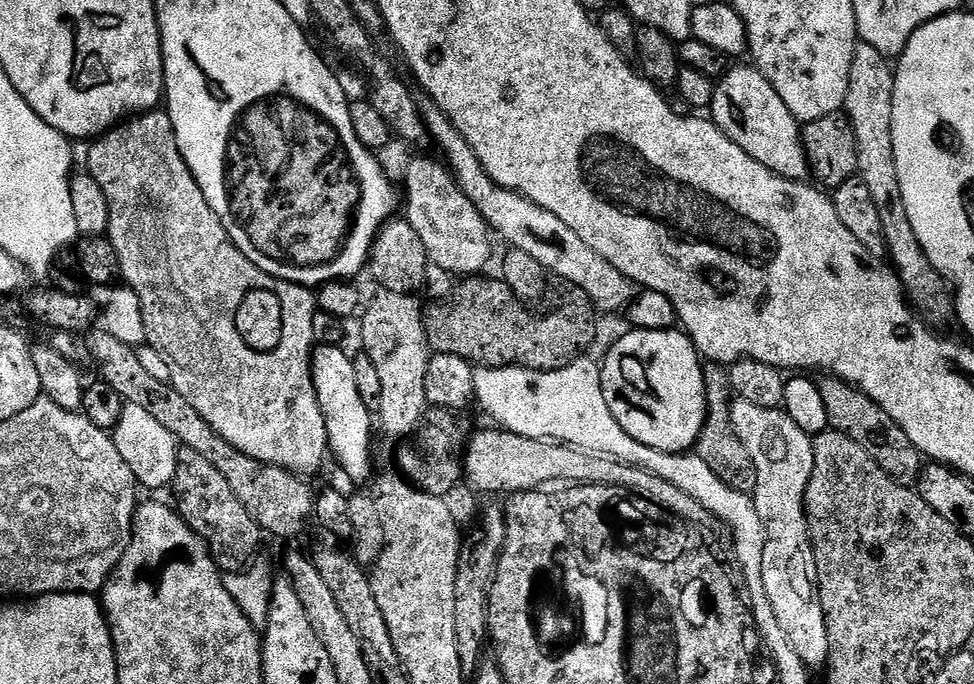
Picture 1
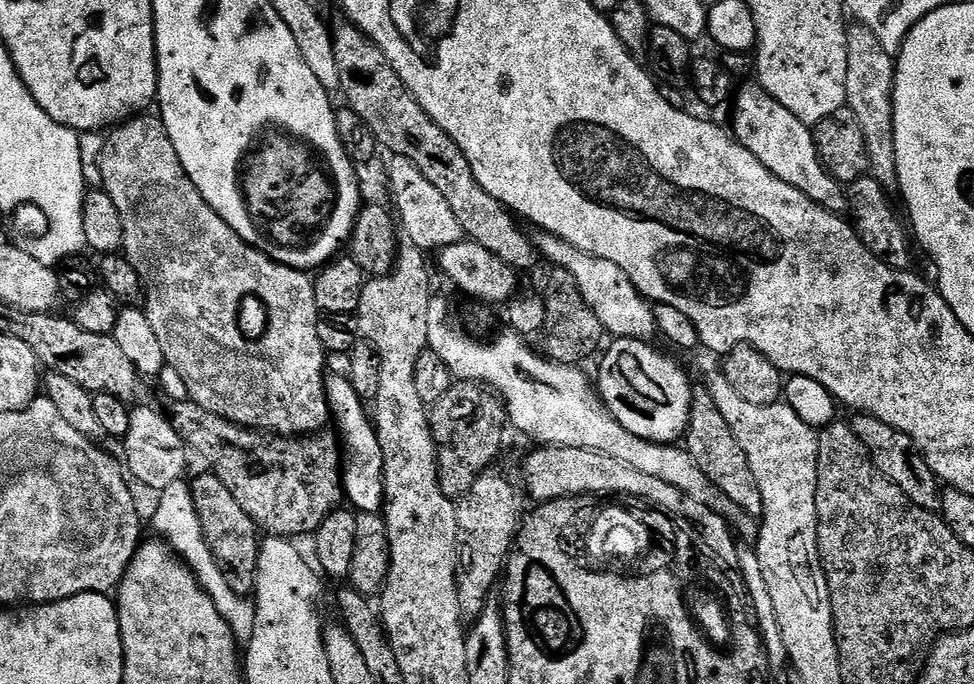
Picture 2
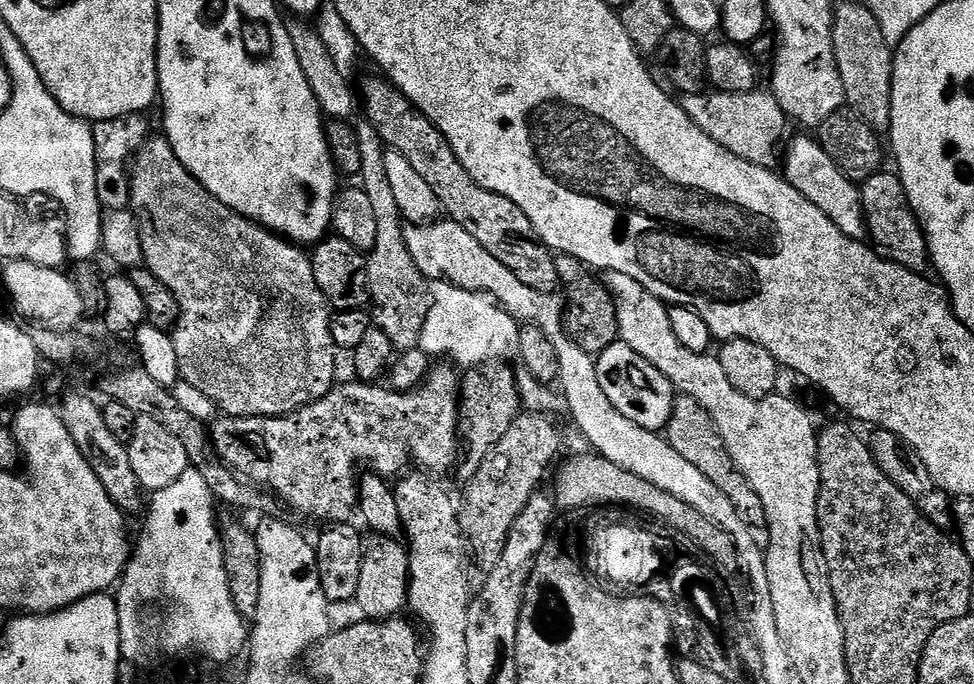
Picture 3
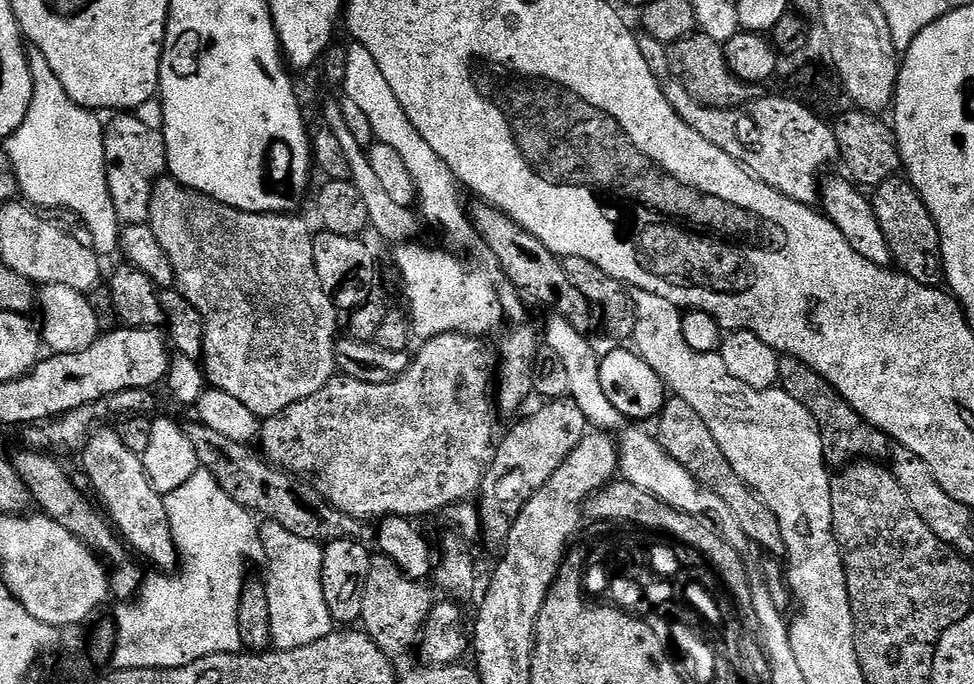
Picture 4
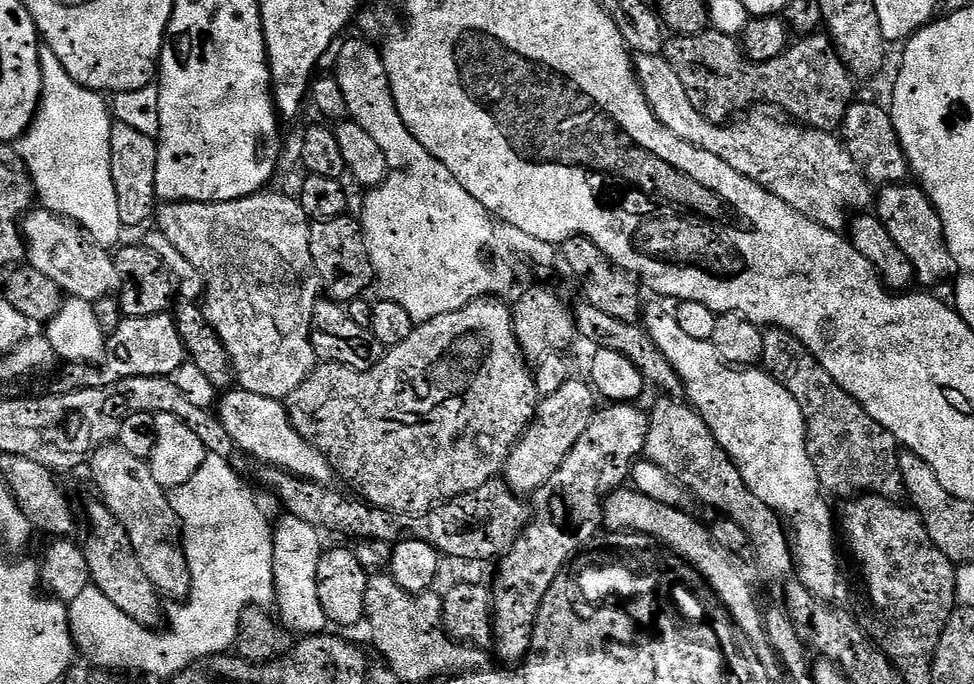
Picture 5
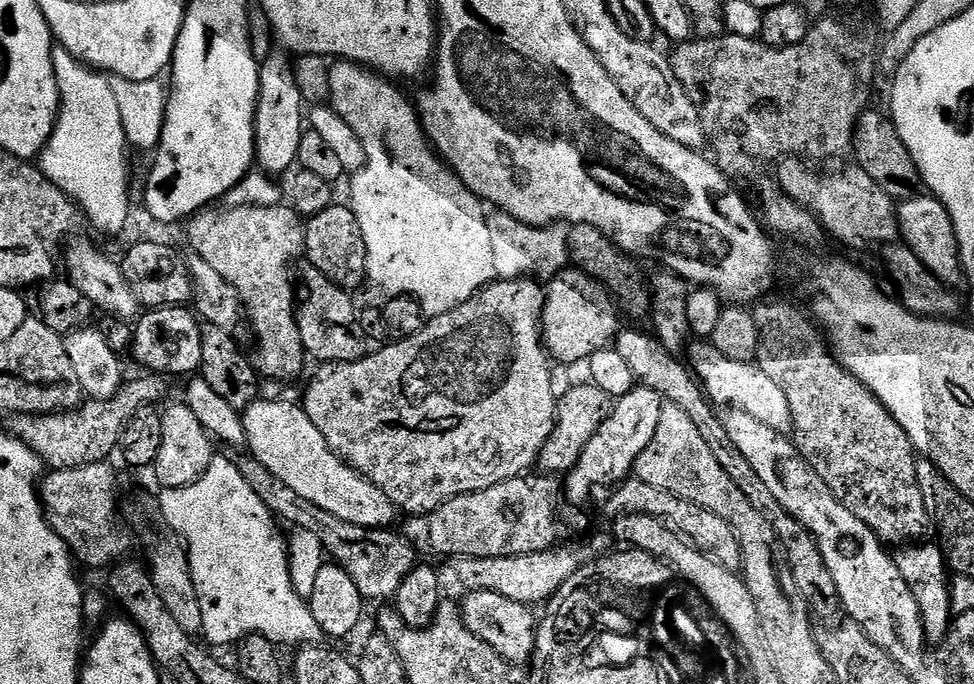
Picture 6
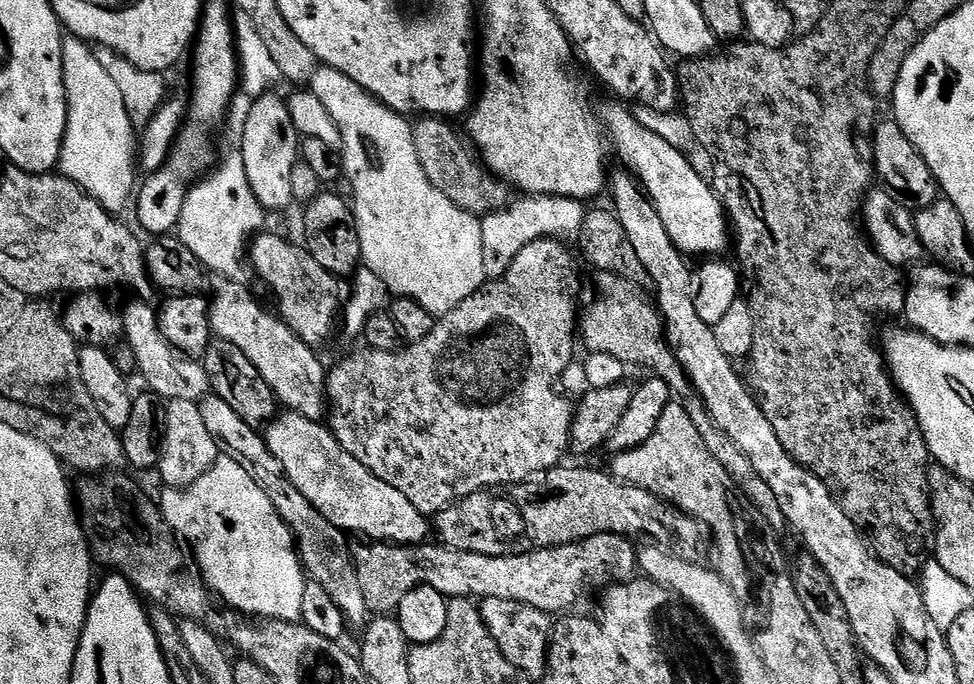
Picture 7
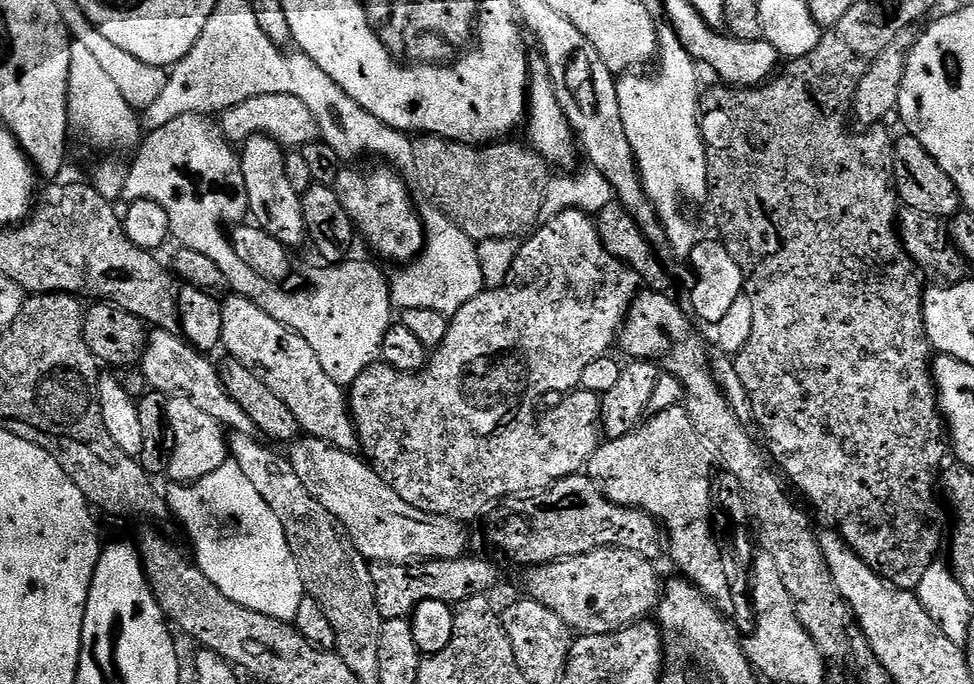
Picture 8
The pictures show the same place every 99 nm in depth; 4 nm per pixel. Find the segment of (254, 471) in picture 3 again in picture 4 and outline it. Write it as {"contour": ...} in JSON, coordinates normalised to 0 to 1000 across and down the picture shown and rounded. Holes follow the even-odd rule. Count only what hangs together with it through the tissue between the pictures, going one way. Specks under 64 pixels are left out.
{"contour":[[[455,485],[441,493],[430,506],[431,516],[425,520],[419,538],[411,550],[397,556],[391,561],[381,561],[364,556],[352,547],[342,548],[335,564],[331,564],[322,576],[318,576],[313,585],[302,588],[294,594],[282,608],[276,608],[266,621],[265,655],[276,678],[282,678],[284,684],[291,684],[302,696],[307,696],[328,713],[330,722],[355,751],[359,751],[369,760],[377,762],[378,754],[385,749],[389,751],[403,751],[406,754],[418,754],[428,757],[434,749],[455,746],[461,737],[471,737],[488,727],[493,718],[493,706],[497,702],[499,680],[507,665],[507,642],[505,643],[505,614],[501,607],[505,602],[505,591],[497,585],[501,579],[501,560],[507,556],[507,539],[511,532],[511,520],[501,503],[491,491],[482,491],[479,485]]]}

